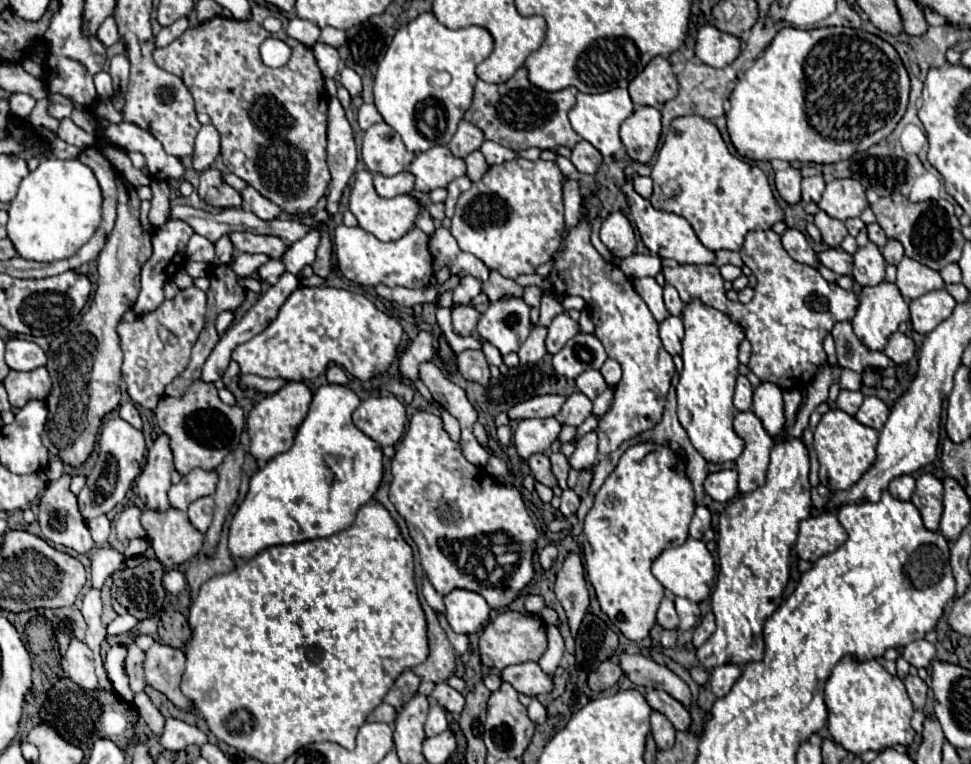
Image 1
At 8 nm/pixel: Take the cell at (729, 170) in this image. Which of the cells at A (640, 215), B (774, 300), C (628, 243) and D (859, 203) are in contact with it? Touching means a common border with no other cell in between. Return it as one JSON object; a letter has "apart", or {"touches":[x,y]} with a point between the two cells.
{"A":{"touches":[684,219]},"B":{"touches":[749,232]},"C":"apart","D":"apart"}

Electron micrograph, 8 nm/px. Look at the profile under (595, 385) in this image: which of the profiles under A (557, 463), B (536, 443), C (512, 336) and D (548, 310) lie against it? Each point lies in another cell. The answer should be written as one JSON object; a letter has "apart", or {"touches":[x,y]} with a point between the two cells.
{"A":"apart","B":"apart","C":"apart","D":"apart"}

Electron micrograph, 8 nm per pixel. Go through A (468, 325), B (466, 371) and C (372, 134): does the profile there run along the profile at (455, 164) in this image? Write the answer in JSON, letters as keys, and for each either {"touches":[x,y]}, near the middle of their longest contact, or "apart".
{"A":"apart","B":"apart","C":{"touches":[410,162]}}

